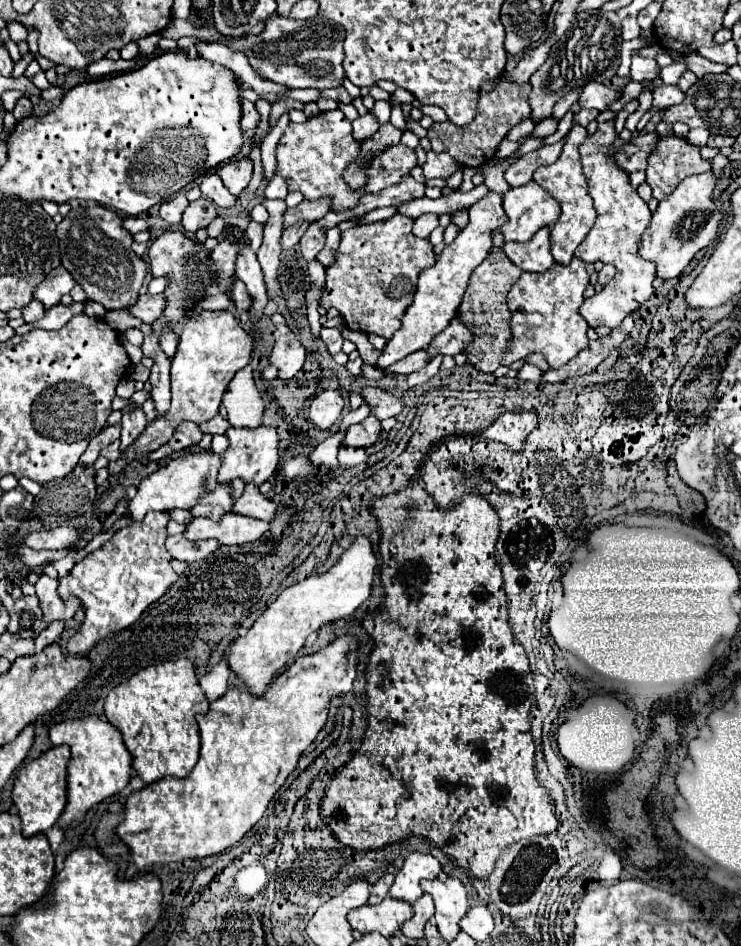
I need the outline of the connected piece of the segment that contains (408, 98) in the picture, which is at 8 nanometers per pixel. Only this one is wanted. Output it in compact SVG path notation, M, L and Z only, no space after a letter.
M396 88L392 92L392 96L390 96L390 104L392 106L394 104L412 104L412 102L414 102L414 96L408 90L404 90L404 88Z

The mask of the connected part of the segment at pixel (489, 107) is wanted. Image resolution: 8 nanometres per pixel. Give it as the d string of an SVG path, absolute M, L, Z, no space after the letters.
M502 78L494 90L480 94L478 116L474 118L472 124L468 126L454 126L452 122L432 124L432 128L428 130L428 140L432 142L432 150L448 152L462 168L478 168L490 162L500 142L508 134L508 130L530 116L528 94L530 94L530 84L516 84L516 82L508 82L506 78Z

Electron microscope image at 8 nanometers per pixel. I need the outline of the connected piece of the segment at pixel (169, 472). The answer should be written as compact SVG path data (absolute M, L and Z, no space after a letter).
M200 452L200 454L182 454L174 460L170 460L166 466L156 470L154 474L146 476L140 486L136 496L128 502L128 512L126 516L134 522L140 522L148 510L174 510L174 508L184 508L190 510L196 500L200 498L202 492L202 482L208 480L208 490L216 486L216 474L220 470L222 458L212 454L212 452Z

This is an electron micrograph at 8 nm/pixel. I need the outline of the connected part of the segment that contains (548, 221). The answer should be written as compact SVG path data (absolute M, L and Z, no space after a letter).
M530 182L520 188L512 188L502 198L504 198L508 224L500 226L498 232L504 236L504 242L528 242L540 228L550 228L560 218L558 202L554 202L554 198L546 190L542 190L536 182Z

